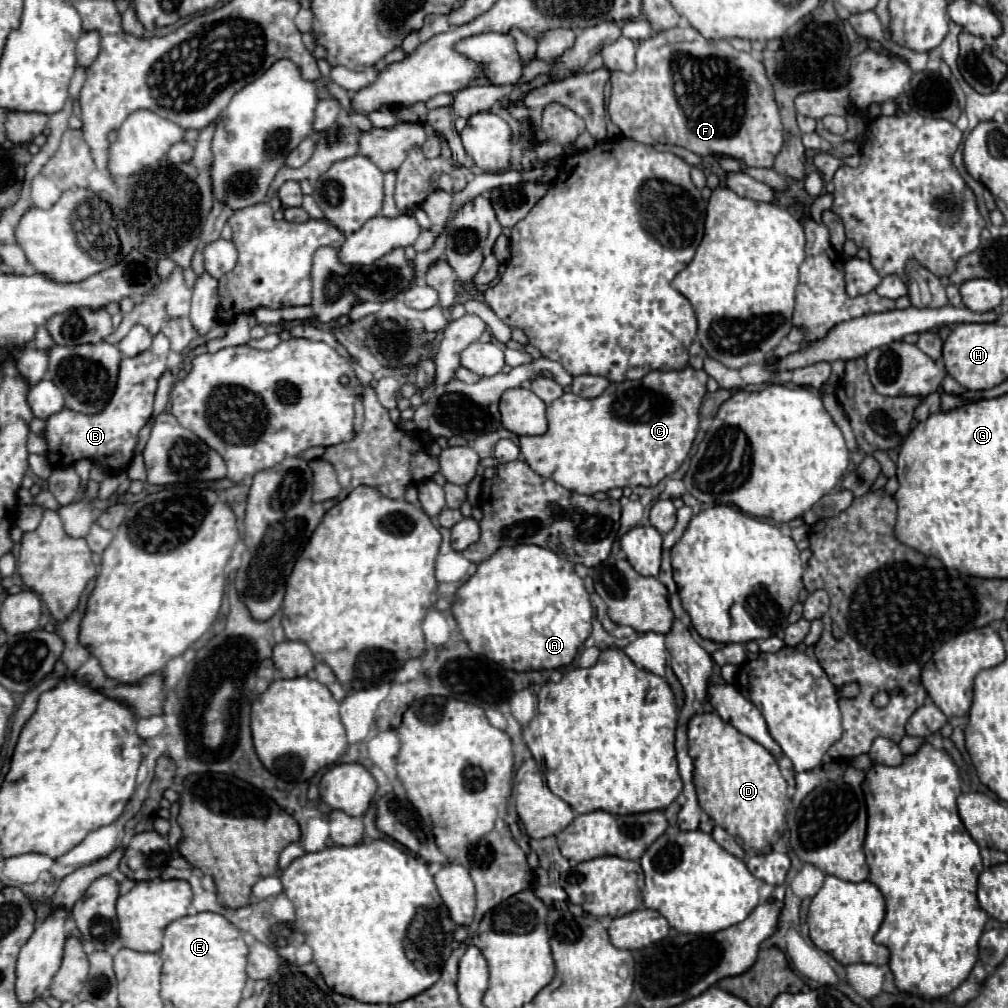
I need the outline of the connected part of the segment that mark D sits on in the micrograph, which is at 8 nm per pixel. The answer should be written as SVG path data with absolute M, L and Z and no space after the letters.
M701 713L701 715L691 717L689 755L695 765L693 783L697 789L697 799L699 799L701 809L715 819L713 821L715 825L723 827L729 835L733 835L747 855L767 853L783 835L785 813L787 813L787 783L781 777L781 771L773 755L765 747L761 747L759 743L739 733L729 723L725 723L717 713Z

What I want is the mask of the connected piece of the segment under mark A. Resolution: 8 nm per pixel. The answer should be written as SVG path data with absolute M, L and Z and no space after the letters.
M537 545L501 547L493 553L493 557L479 563L475 575L455 593L451 613L471 651L485 655L503 669L511 671L541 671L569 665L579 647L591 635L593 621L589 593L585 591L583 579L575 573L573 563L559 557L551 549Z

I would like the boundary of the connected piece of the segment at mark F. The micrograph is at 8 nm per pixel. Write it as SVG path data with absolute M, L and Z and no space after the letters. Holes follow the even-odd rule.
M673 27L673 29L667 29L667 31L661 31L661 33L657 33L655 37L651 37L651 39L645 39L645 41L641 41L641 45L639 45L639 49L637 49L637 69L633 71L633 73L621 73L621 71L613 71L611 73L611 99L609 99L609 107L607 107L607 111L609 111L609 115L611 115L611 121L621 129L621 133L625 135L625 137L629 137L629 139L635 139L635 141L641 141L641 143L649 143L649 145L657 145L657 143L661 143L661 145L681 145L681 147L685 147L685 149L689 149L689 151L693 151L693 153L697 153L697 155L701 155L701 157L705 157L705 155L717 155L717 157L733 157L733 159L739 159L739 161L743 161L747 167L773 167L773 159L775 159L775 155L781 151L781 147L783 147L783 127L781 127L781 119L779 119L779 109L777 109L777 103L775 103L775 97L773 97L773 85L769 85L769 79L765 77L765 67L763 67L763 63L761 61L757 61L757 59L753 59L753 55L751 53L745 53L745 51L737 51L737 49L733 49L731 45L729 45L729 41L711 41L711 39L703 39L693 27L687 27L687 29L681 29L681 27ZM719 59L725 59L727 63L729 63L729 69L727 71L719 71ZM675 75L689 75L689 77L699 77L701 79L701 97L697 97L699 95L699 89L697 89L697 85L695 85L695 81L691 79L691 81L687 81L687 93L685 93L685 97L693 97L693 105L681 105L679 101L679 97L683 97L683 93L681 95L677 95L675 93Z

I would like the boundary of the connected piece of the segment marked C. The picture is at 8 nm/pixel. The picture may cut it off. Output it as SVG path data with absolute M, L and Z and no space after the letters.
M693 367L681 371L653 371L637 381L611 383L605 393L595 399L583 399L573 393L563 393L547 407L549 427L543 435L519 435L519 449L527 465L541 477L553 479L569 491L595 495L613 487L653 487L663 477L671 475L685 461L699 429L699 407L707 393L707 373Z

